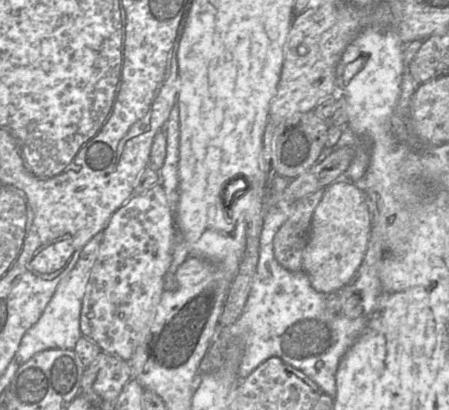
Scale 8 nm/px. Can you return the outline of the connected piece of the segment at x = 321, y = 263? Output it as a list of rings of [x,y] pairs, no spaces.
[[[340,179],[327,186],[314,211],[302,255],[302,270],[317,292],[326,295],[343,288],[350,281],[364,258],[370,232],[370,213],[361,182]]]

